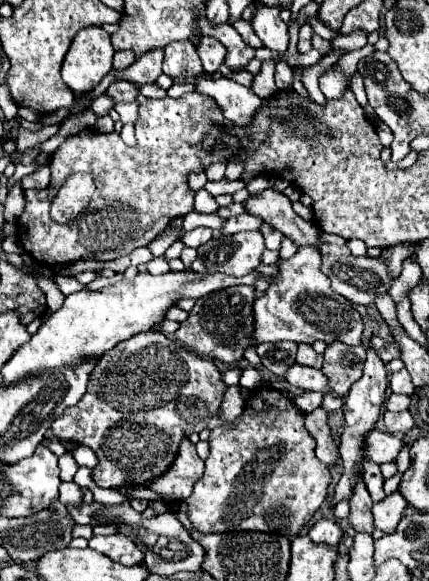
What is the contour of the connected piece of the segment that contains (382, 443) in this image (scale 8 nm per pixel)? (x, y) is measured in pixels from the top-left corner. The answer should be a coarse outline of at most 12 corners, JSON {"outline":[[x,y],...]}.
{"outline":[[386,431],[366,435],[366,459],[394,461],[404,441]]}

